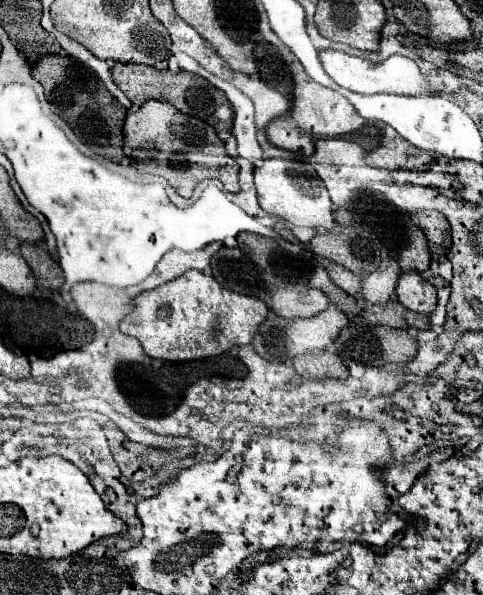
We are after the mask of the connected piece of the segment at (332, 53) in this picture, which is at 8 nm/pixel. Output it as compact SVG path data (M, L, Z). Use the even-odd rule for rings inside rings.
M319 50L319 60L323 70L343 88L359 92L359 94L405 94L405 96L421 96L421 94L433 94L431 86L427 84L427 80L423 78L423 74L419 72L419 66L407 58L407 56L389 56L385 62L371 62L371 60L363 60L357 56L349 56L341 50Z

